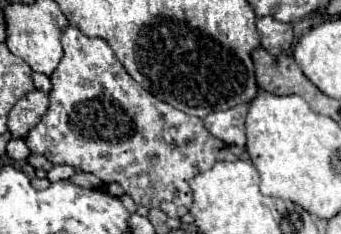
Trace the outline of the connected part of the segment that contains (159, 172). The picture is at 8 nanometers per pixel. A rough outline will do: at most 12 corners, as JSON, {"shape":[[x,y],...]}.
{"shape":[[66,26],[30,152],[182,218],[236,156]]}

